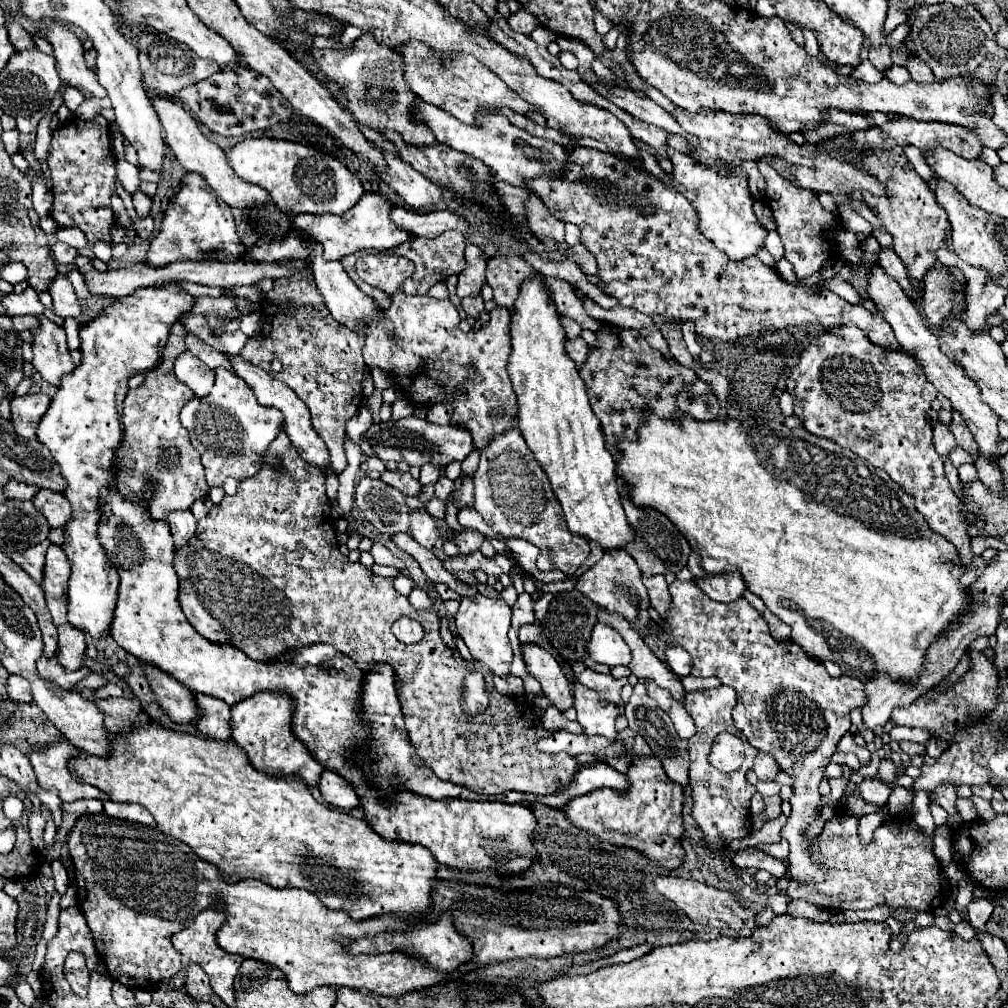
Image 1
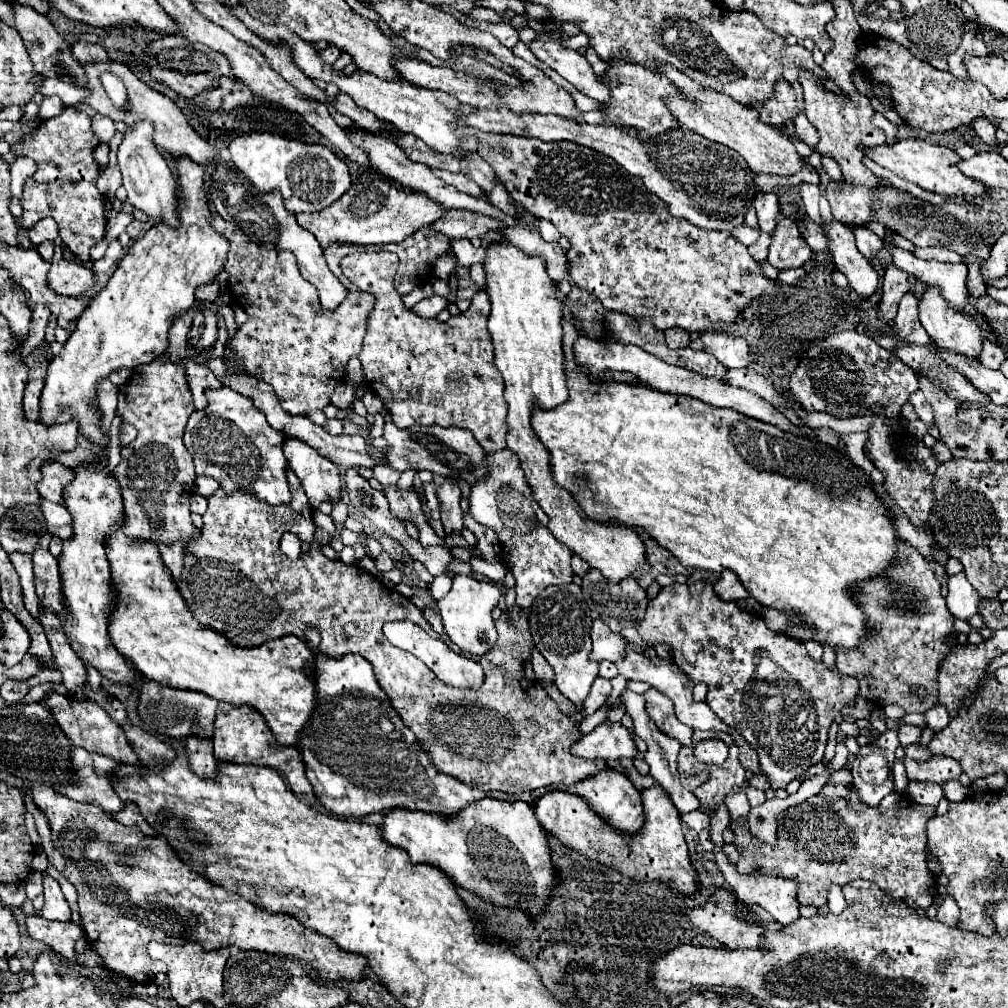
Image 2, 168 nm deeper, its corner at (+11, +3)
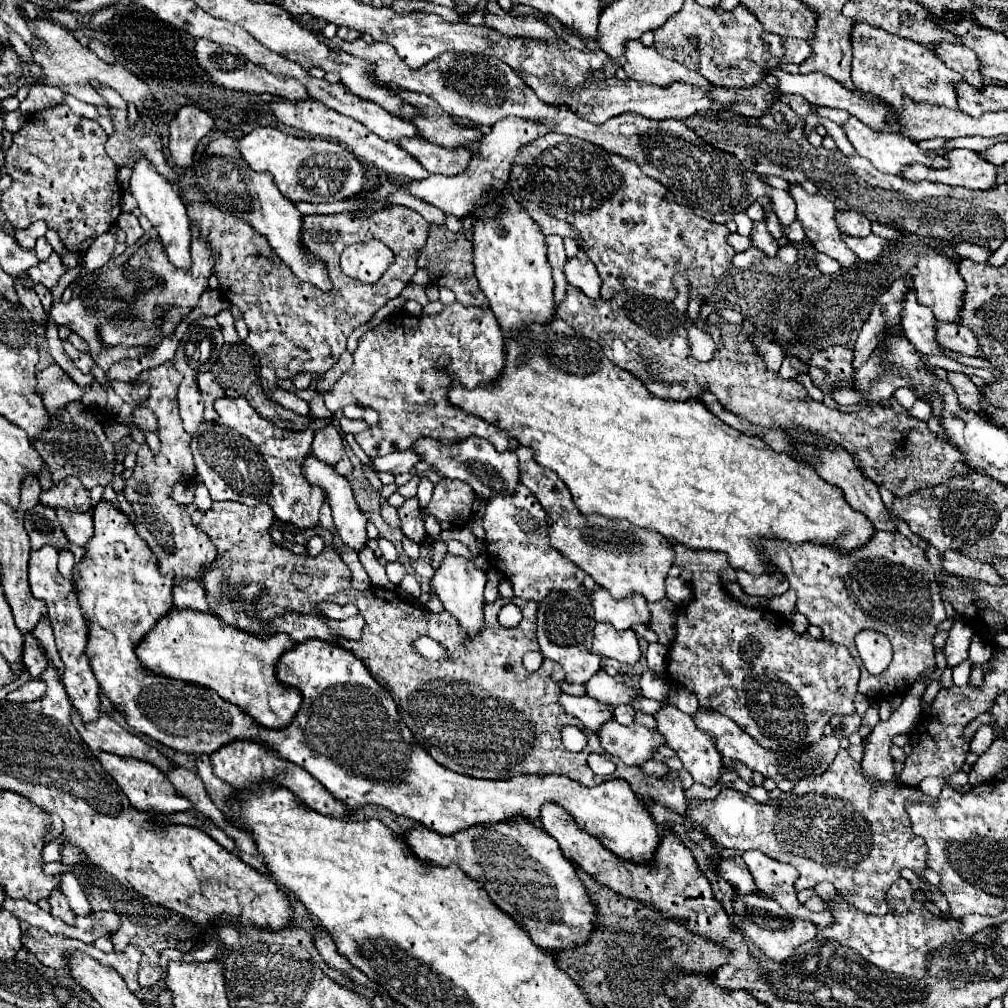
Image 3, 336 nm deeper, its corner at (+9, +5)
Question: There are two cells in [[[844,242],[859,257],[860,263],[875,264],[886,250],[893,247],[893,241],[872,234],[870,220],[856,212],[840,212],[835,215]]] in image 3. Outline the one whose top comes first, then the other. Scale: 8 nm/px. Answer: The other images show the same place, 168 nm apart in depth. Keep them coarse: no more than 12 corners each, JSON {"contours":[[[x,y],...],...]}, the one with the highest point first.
{"contours":[[[837,210],[843,235],[864,238],[872,234],[870,220],[860,213]],[[874,234],[843,235],[860,263],[875,264],[893,241]]]}

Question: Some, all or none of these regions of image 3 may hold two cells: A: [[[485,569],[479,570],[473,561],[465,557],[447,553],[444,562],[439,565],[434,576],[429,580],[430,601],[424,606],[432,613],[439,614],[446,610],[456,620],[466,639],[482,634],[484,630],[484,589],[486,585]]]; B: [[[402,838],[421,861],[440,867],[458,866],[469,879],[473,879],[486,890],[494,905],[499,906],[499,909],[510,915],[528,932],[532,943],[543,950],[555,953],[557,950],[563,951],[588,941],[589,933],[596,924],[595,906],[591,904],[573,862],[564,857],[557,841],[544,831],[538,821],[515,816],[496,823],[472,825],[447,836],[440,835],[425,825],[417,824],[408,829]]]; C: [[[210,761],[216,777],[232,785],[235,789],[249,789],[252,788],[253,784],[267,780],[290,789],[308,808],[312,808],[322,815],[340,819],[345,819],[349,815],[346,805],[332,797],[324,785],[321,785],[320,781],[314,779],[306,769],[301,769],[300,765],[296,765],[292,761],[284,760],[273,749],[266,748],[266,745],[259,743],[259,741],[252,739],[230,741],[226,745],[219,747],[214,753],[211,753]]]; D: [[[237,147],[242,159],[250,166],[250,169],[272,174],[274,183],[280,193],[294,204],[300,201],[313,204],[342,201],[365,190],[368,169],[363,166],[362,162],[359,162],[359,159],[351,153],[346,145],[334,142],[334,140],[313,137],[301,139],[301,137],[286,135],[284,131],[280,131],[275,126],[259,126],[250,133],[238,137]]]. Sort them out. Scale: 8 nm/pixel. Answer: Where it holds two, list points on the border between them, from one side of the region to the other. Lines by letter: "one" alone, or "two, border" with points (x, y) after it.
A: two, border (431, 580), (436, 595), (444, 609)
B: one
C: one
D: one

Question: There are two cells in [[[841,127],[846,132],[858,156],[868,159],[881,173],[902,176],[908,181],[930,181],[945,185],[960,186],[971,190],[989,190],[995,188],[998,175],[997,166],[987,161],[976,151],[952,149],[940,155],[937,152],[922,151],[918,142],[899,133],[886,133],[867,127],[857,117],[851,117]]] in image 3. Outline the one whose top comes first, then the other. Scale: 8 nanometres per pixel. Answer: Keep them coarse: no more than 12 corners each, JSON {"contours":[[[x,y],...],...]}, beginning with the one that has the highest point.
{"contours":[[[857,117],[841,125],[858,156],[901,176],[915,164],[949,167],[899,133],[871,129]],[[976,151],[945,153],[948,168],[910,165],[908,181],[995,188],[997,166]]]}

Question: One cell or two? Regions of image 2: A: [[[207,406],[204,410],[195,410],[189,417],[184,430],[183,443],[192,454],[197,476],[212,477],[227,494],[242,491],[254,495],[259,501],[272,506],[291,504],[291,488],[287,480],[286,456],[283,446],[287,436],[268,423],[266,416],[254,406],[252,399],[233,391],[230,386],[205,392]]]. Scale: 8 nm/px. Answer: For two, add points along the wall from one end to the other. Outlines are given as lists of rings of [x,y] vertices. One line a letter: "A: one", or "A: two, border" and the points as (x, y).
A: one

